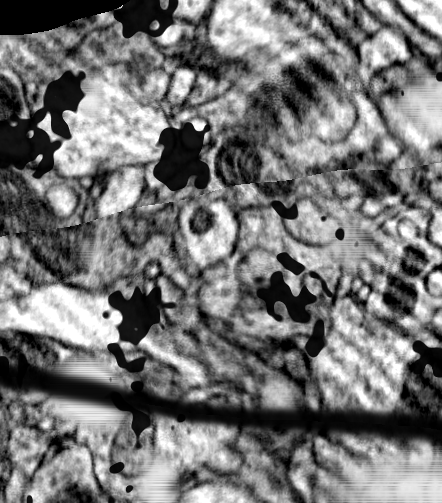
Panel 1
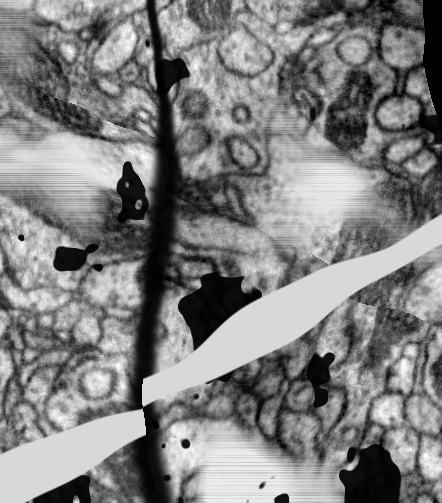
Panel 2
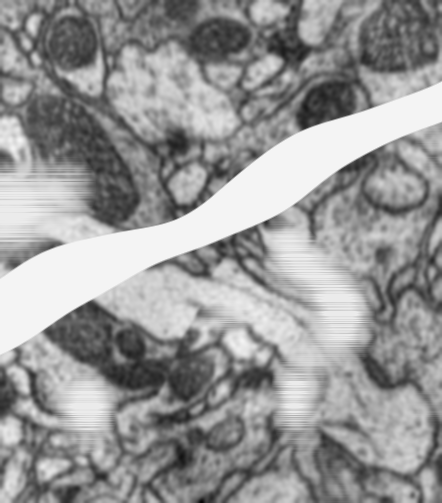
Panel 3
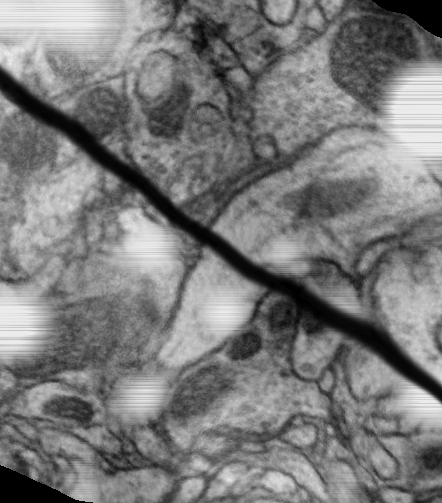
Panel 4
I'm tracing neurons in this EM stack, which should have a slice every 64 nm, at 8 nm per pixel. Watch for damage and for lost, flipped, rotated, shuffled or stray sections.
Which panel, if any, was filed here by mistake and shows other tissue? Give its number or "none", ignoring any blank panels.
none

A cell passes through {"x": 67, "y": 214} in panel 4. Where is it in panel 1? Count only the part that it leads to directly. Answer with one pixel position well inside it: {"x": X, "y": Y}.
{"x": 100, "y": 123}

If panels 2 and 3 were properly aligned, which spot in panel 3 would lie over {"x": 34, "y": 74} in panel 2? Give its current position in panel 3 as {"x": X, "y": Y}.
{"x": 99, "y": 169}

